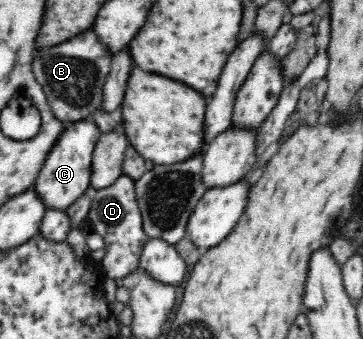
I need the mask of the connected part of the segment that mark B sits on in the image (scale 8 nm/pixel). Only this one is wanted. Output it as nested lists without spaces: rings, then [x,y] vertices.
[[[92,28],[56,46],[36,48],[34,54],[33,73],[42,85],[56,118],[72,123],[91,119],[93,112],[102,102],[103,84],[110,72],[113,58],[106,45],[98,43],[98,37]]]

